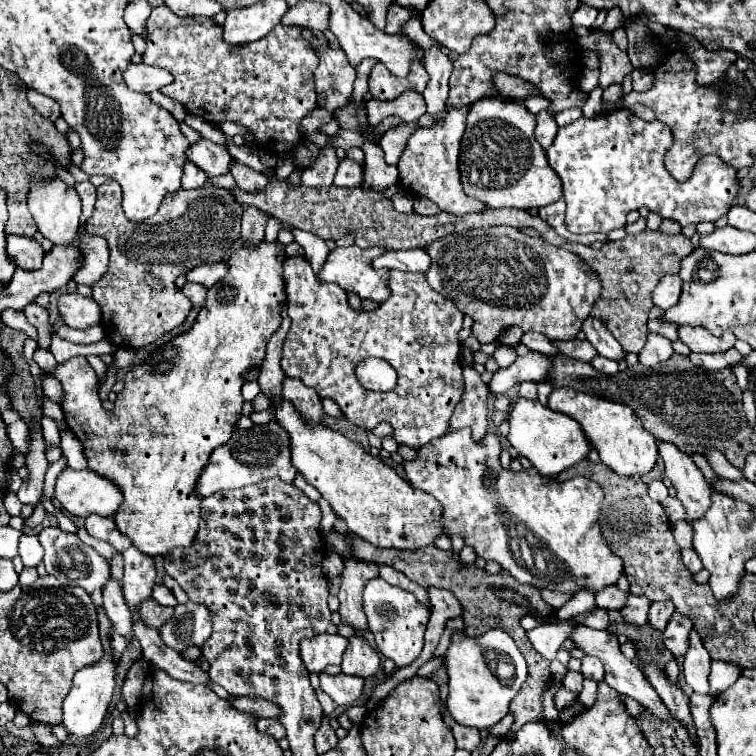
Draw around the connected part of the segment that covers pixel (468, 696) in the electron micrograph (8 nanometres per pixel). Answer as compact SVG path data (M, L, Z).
M489 630L479 638L467 638L455 632L445 654L449 674L447 710L455 722L473 728L491 728L507 712L513 696L527 678L527 664L513 638L503 630Z

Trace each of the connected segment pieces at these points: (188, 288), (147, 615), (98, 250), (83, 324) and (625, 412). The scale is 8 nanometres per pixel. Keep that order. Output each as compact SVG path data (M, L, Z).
M187 282L183 286L183 294L193 302L193 304L203 304L205 296L207 296L207 288L203 284L195 284L195 282Z
M147 600L141 604L141 618L151 628L161 628L167 620L171 620L171 612L175 612L171 606L163 606L155 600Z
M81 228L81 252L85 258L85 264L81 266L79 272L75 272L73 282L77 284L85 284L91 286L95 284L95 280L99 280L103 276L103 272L107 270L107 262L109 262L109 248L107 242L99 236L89 236L85 232L85 228Z
M71 292L59 298L59 314L67 326L83 330L101 324L103 310L99 308L99 304L95 304L93 298L85 298L77 292Z
M555 388L549 396L549 408L577 420L593 448L599 452L601 462L613 468L613 472L619 472L621 476L643 476L655 466L657 440L643 428L641 420L627 404L615 404L597 396L587 396L583 392L575 392L573 388Z

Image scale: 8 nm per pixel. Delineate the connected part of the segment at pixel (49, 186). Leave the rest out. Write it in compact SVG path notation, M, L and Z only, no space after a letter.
M51 176L51 180L31 180L27 206L37 222L39 232L45 238L49 238L53 244L67 244L75 238L81 216L81 200L77 190L73 186L67 186L59 176Z

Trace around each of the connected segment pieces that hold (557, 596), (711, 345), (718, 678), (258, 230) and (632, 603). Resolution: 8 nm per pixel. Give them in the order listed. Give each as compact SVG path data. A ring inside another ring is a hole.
M543 590L541 594L543 594L545 602L551 604L553 608L561 608L561 606L571 598L571 594L567 594L567 592L551 592L551 590Z
M679 326L679 340L685 342L691 348L691 352L709 352L709 354L727 352L737 342L733 332L725 332L723 336L717 338L699 326Z
M713 662L711 664L711 696L717 696L719 692L727 690L737 678L741 676L741 668L727 664L727 662Z
M247 206L243 210L243 218L241 218L241 240L245 246L257 246L263 242L263 234L265 234L265 222L267 222L267 214L261 212L255 206Z
M629 596L627 606L621 610L623 618L631 624L647 624L647 612L649 612L651 600L647 600L645 596Z

